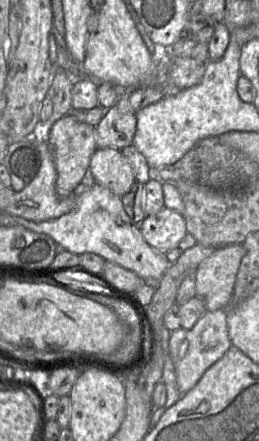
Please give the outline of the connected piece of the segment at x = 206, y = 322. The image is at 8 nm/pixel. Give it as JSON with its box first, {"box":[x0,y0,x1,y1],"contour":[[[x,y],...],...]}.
{"box":[169,309,231,395],"contour":[[[226,309],[207,310],[190,329],[179,328],[169,334],[169,349],[176,370],[176,381],[182,395],[191,390],[204,372],[221,359],[231,347]]]}

